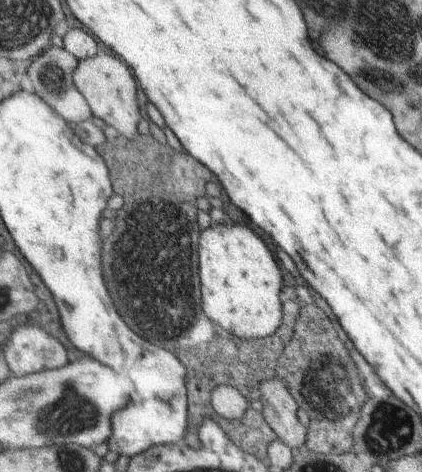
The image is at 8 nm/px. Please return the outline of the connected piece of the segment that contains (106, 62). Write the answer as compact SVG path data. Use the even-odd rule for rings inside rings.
M99 53L97 56L81 59L74 74L77 88L86 96L95 117L115 128L127 140L134 139L139 132L139 88L133 72L127 63L114 54Z

